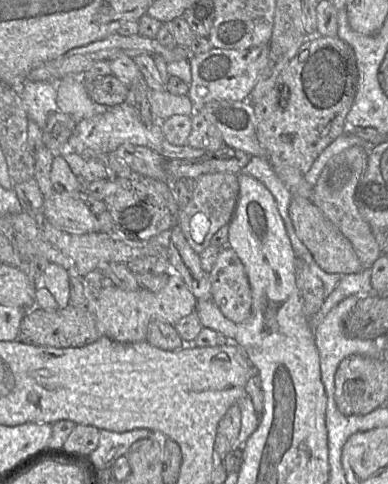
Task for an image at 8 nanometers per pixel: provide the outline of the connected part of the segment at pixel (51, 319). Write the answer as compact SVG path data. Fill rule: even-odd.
M38 307L26 310L21 321L17 341L36 346L55 348L83 347L101 337L96 323L86 307L73 307L46 311Z

